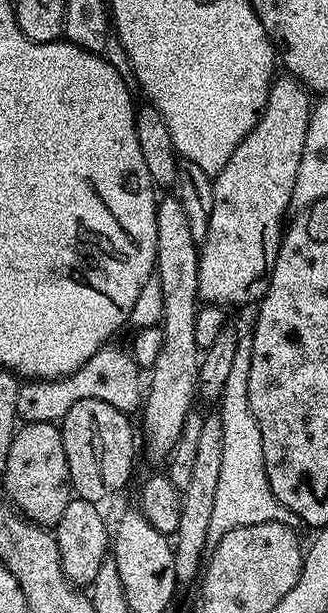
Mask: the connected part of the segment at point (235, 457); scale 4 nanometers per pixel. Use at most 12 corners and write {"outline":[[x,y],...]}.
{"outline":[[252,334],[219,400],[222,461],[206,541],[299,520],[275,497],[251,413]]}

